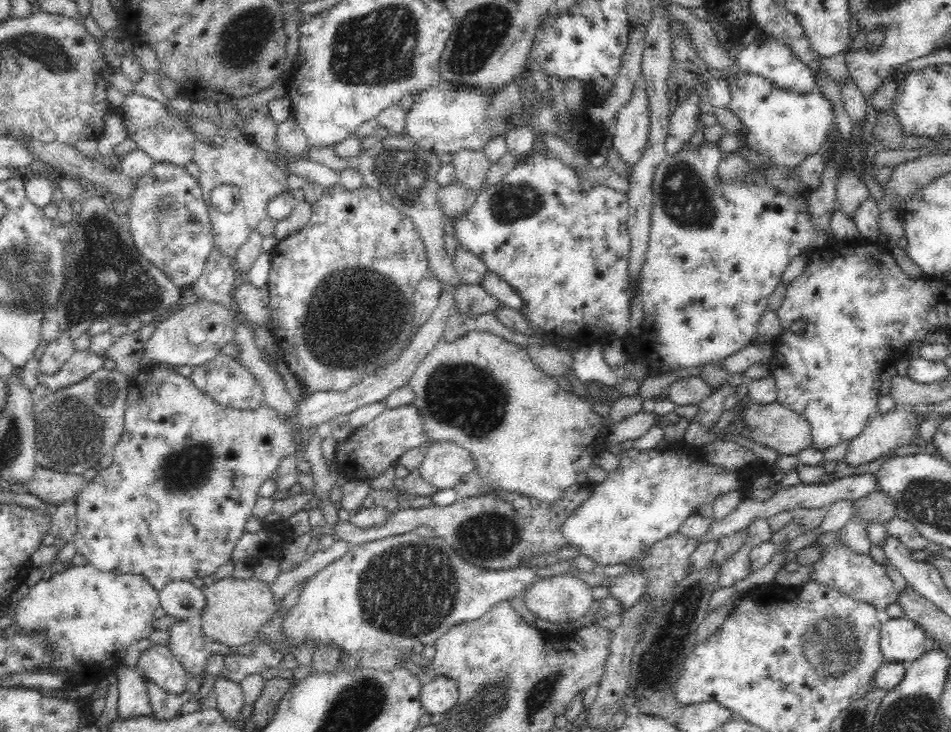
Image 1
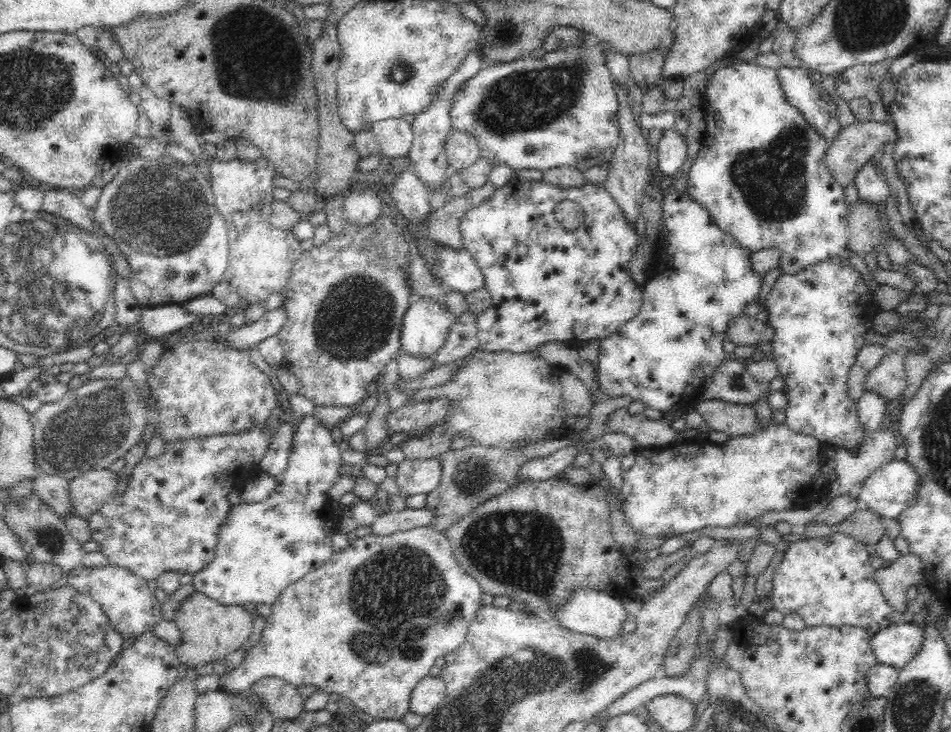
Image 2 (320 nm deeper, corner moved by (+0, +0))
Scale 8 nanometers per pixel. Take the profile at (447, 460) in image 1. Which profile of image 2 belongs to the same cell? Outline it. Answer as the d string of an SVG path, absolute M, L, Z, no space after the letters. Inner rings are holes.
M404 459L397 464L395 482L399 491L410 496L428 494L438 488L441 479L440 461L431 459Z

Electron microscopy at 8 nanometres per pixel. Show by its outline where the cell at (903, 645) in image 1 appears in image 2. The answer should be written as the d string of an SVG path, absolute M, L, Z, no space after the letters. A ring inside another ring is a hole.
M894 621L871 637L870 648L877 664L905 668L920 650L923 628L916 622Z

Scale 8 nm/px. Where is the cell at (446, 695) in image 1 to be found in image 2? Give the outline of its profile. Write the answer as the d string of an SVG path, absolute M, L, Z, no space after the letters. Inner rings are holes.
M425 676L412 689L409 710L420 716L429 715L444 700L445 682L440 676Z

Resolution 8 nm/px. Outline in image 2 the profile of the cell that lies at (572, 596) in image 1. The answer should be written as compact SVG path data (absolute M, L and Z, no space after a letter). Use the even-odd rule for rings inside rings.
M578 589L575 595L572 595L571 599L568 599L566 604L555 614L554 618L572 632L604 640L624 634L624 623L630 620L623 601L615 593L588 589Z

